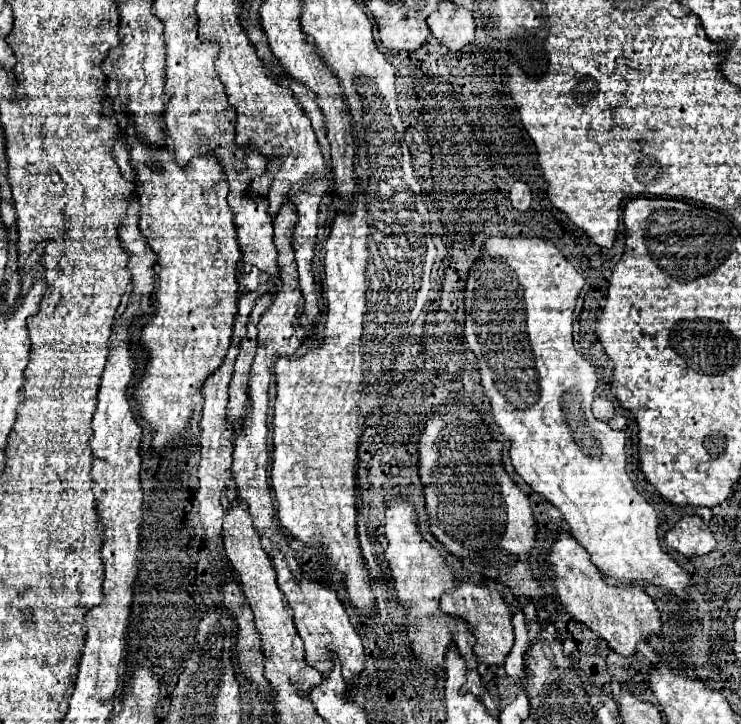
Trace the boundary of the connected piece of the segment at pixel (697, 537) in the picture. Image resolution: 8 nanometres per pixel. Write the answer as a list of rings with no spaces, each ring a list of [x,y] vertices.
[[[684,516],[664,538],[666,546],[684,554],[686,558],[710,554],[716,548],[712,530],[700,516]]]

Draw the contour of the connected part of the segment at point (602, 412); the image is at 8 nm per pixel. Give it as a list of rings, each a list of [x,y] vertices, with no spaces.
[[[596,398],[594,404],[592,404],[592,414],[594,414],[594,418],[600,418],[600,420],[608,422],[610,418],[614,418],[616,412],[614,412],[614,406],[612,406],[610,400],[606,400],[606,398]]]

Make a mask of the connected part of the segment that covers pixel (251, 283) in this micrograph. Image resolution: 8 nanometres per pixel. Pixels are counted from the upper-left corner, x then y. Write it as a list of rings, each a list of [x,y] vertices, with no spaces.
[[[252,270],[250,274],[240,274],[238,276],[238,284],[240,284],[240,290],[256,290],[256,284],[258,284],[258,276],[260,276],[260,270]]]

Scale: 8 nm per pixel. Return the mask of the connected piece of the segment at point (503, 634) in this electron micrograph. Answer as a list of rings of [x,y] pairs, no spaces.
[[[462,584],[452,594],[442,598],[440,610],[444,614],[450,614],[450,616],[464,620],[470,626],[470,630],[476,636],[474,654],[476,654],[480,664],[486,664],[486,666],[504,664],[504,660],[510,654],[512,644],[514,644],[514,630],[512,630],[512,622],[510,622],[510,618],[512,618],[510,608],[506,606],[500,592],[490,590],[486,586],[480,586],[480,584]]]

